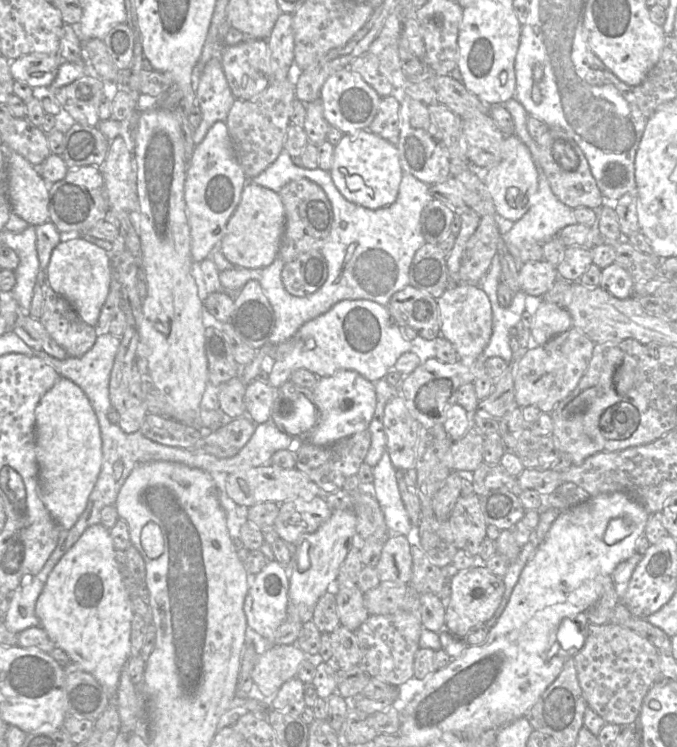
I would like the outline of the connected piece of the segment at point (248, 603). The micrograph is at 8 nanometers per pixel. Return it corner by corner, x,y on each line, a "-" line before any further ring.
277,560
255,575
244,601
247,625
272,641
278,627
288,618
289,579
286,569

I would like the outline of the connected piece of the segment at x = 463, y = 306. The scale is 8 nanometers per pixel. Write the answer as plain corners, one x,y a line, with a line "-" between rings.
479,285
449,286
436,299
440,314
440,335
451,343
461,361
475,361
483,354
492,335
492,310
489,298

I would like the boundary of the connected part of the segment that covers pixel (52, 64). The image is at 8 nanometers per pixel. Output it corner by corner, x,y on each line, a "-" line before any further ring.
44,53
26,54
10,61
14,81
22,81
30,87
50,87
62,63
59,55

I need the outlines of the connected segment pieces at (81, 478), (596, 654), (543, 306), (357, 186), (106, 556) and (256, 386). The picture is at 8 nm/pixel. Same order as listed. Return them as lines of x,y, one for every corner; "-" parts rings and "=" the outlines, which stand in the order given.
59,377
35,409
35,444
41,498
60,529
74,526
84,512
102,464
99,422
83,390
=
616,623
589,624
583,647
572,656
580,687
589,708
597,712
606,723
619,726
637,725
641,707
648,690
661,680
660,651
633,630
=
541,301
533,317
530,329
532,345
543,345
554,336
573,327
571,316
566,308
545,301
=
369,129
343,135
334,146
333,163
329,172
345,199
371,210
390,206
395,202
403,173
396,145
=
101,523
88,527
50,572
35,607
40,626
56,647
64,650
71,661
79,664
101,684
110,703
115,703
120,674
131,657
131,621
134,616
132,600
122,581
115,551
108,529
=
258,379
246,385
244,403
246,413
256,424
262,424
271,419
273,403
277,389

